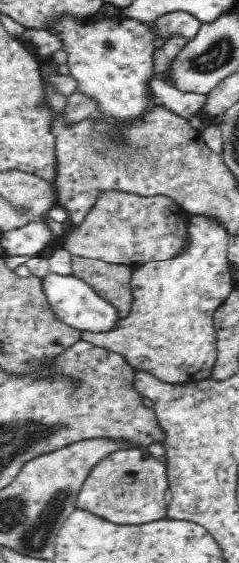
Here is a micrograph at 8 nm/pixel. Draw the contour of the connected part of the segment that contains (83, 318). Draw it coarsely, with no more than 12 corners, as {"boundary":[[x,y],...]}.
{"boundary":[[47,274],[43,294],[79,334],[111,334],[119,310],[77,276]]}

